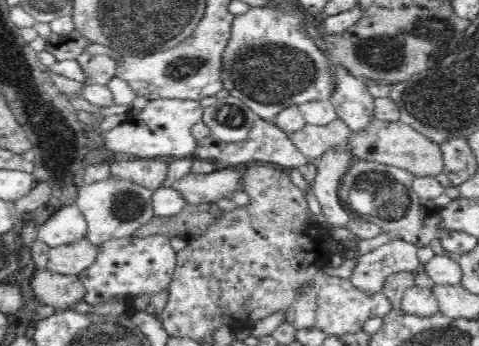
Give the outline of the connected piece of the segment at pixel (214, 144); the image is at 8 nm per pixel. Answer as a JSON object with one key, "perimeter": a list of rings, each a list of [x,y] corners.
{"perimeter":[[[258,118],[257,122],[253,124],[253,128],[249,131],[248,138],[242,142],[224,142],[218,140],[215,136],[207,136],[198,142],[197,149],[194,153],[194,158],[200,160],[207,160],[215,165],[215,168],[225,168],[226,166],[235,166],[239,164],[247,164],[252,161],[263,161],[279,165],[289,171],[292,168],[299,169],[303,165],[315,162],[318,165],[320,160],[315,159],[310,161],[297,149],[295,144],[292,144],[288,133],[281,130],[275,122],[269,122]]]}

